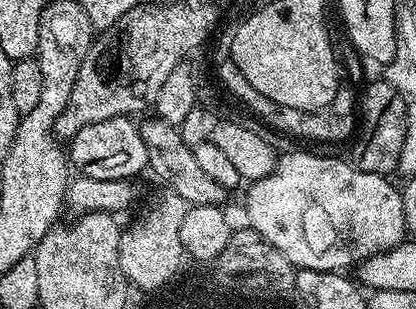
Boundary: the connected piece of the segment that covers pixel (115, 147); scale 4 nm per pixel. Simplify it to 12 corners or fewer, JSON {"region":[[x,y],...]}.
{"region":[[133,117],[100,120],[68,142],[92,180],[134,180],[148,155]]}

